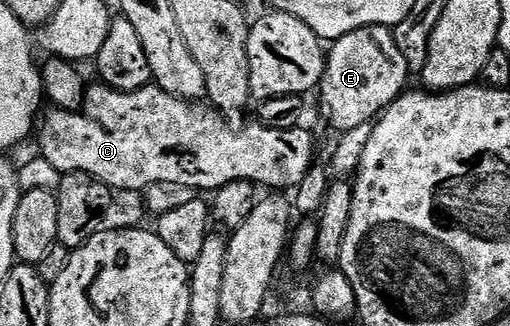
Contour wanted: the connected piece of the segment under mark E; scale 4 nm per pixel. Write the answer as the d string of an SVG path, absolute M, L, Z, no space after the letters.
M389 27L356 29L333 40L326 57L326 72L322 74L322 111L326 119L341 133L356 129L356 125L373 124L374 120L398 100L407 90L406 78L412 75L400 45L396 45Z

